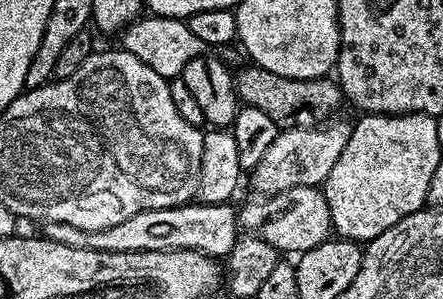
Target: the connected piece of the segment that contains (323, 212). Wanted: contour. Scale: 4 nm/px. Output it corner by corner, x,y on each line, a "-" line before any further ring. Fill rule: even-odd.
296,187
278,195
253,197
250,203
243,204
241,227
242,232
260,235
263,241
270,243
279,253
285,251
300,253
315,249
315,245
330,238
333,222
324,190
316,187

